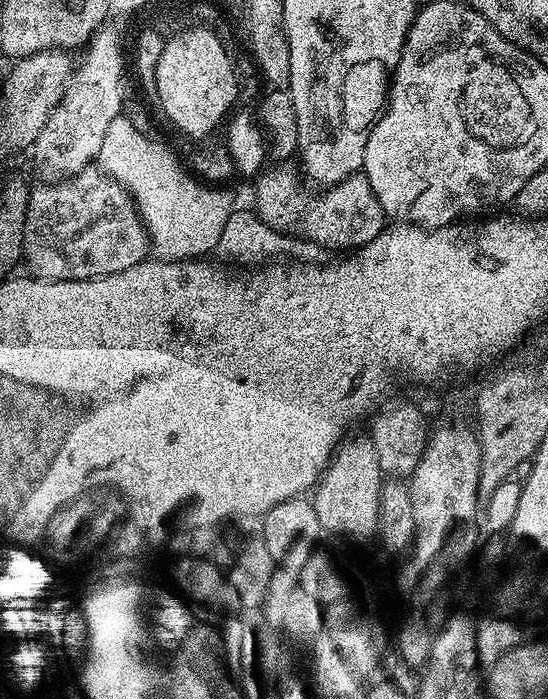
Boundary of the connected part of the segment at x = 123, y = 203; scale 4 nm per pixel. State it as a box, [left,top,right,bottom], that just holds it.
[22,167,150,280]

